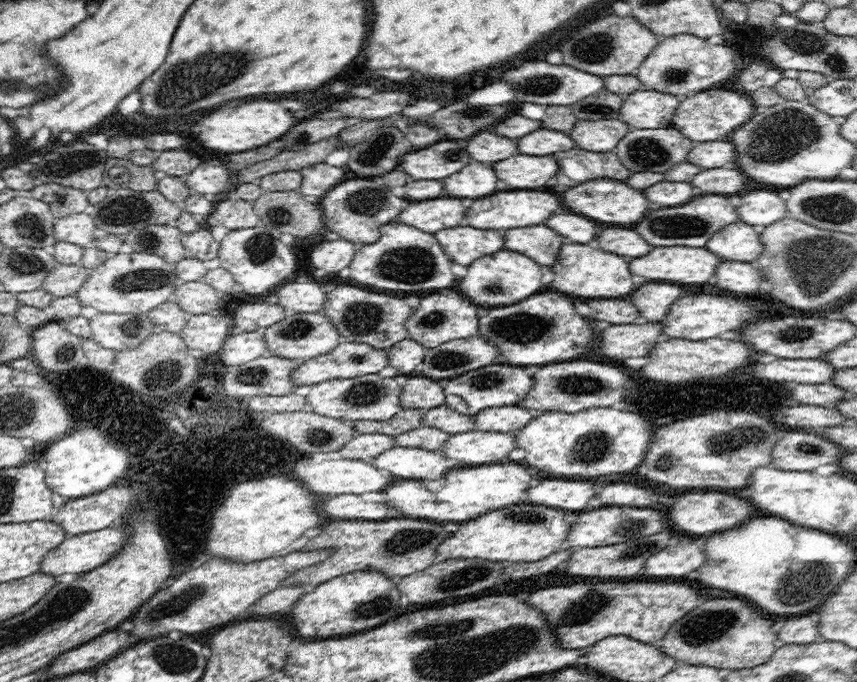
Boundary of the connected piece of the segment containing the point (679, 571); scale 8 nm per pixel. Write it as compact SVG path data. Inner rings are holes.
M700 542L688 544L672 544L666 550L658 552L654 558L646 560L646 574L656 578L680 578L686 572L698 570L706 562L706 554L702 552Z

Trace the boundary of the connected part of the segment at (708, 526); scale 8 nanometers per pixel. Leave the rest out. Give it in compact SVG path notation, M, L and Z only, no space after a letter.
M698 492L698 494L684 494L670 508L670 520L680 528L690 534L704 534L710 536L721 533L748 522L754 518L754 506L746 502L738 494L728 494L724 492Z

